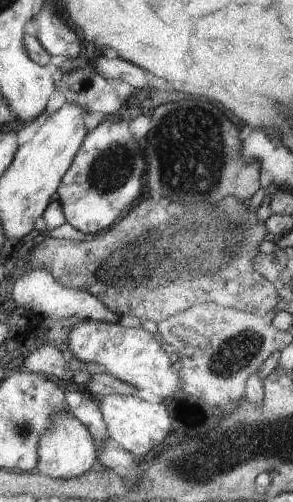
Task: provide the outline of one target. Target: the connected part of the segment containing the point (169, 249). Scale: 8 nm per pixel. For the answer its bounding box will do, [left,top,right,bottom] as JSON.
[17,196,277,330]

